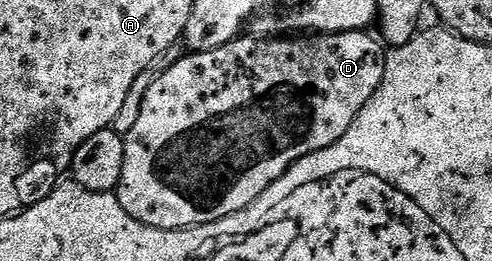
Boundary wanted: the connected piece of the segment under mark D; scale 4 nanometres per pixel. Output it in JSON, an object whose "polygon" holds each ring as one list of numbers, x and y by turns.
{"polygon":[[364,30,300,34,297,40,257,38,251,34,244,34,230,41,226,46,218,46,209,52,184,54,181,60,174,61,145,90,144,97,140,100,140,113,124,136,124,161,120,164,120,185,117,188,115,185,114,188,114,194,119,198,122,210,126,210,126,214,130,214,138,222,161,228,165,232,179,232,186,228,198,228,201,224,213,224,222,218,238,214,238,210,246,210,246,206,254,203,274,182,278,182,278,178,286,175,293,164,338,142,338,138,342,138,342,134,350,130,362,106,366,106,366,102,370,102,378,86,382,86,386,70,386,48,375,35,372,37,367,36,368,34]]}

